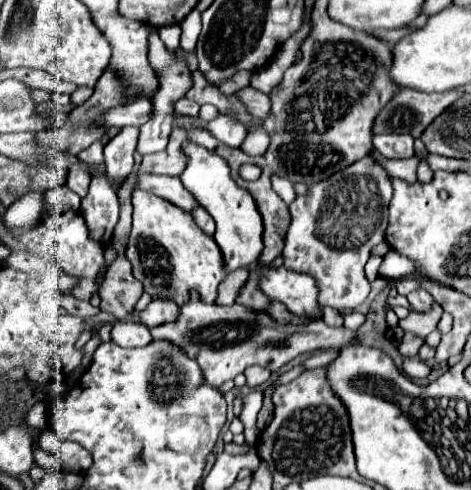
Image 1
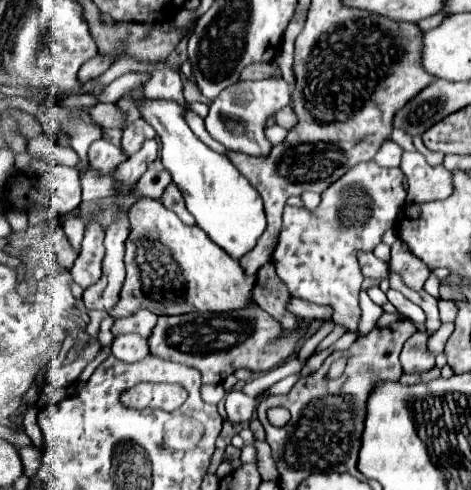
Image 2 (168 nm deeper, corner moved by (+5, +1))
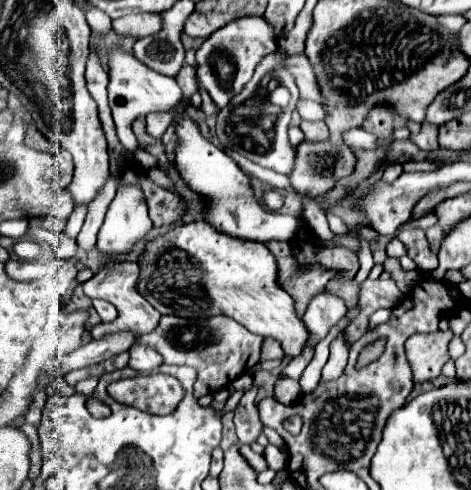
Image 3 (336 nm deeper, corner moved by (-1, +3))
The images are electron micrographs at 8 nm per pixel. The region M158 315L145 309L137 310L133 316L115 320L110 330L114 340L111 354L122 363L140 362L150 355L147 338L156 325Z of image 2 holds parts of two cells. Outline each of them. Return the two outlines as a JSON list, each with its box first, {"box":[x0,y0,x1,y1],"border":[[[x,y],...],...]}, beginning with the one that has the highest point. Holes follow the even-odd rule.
[{"box":[110,309,157,339],"border":[[[141,309],[137,310],[133,316],[127,316],[126,318],[115,320],[110,330],[114,338],[117,336],[135,334],[147,339],[150,337],[157,319],[157,314]]]},{"box":[111,334,151,364],"border":[[[135,334],[117,336],[112,341],[111,350],[115,358],[128,364],[140,362],[151,353],[147,339]]]}]

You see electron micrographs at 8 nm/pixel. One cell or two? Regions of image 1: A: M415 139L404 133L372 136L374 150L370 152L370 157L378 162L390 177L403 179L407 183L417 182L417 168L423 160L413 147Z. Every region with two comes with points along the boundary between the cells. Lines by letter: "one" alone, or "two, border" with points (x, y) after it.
A: two, border (374, 150), (388, 158), (405, 158), (416, 154)

